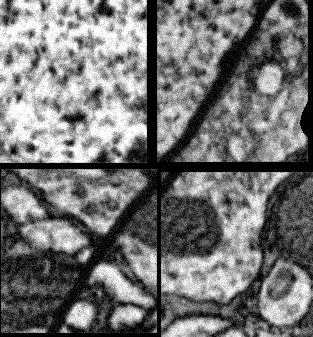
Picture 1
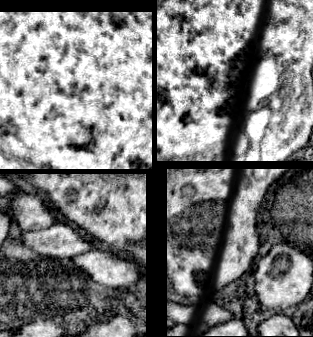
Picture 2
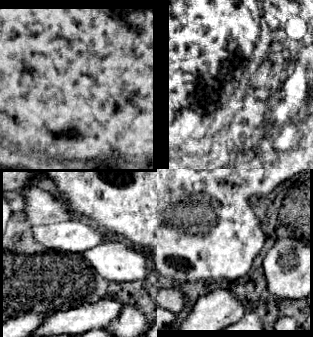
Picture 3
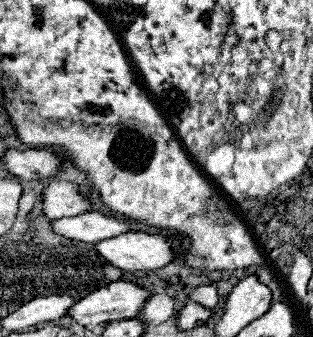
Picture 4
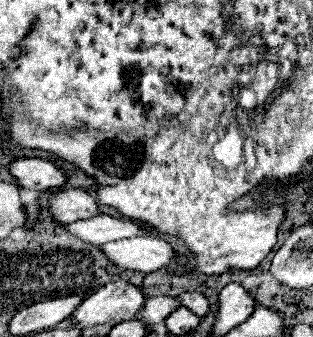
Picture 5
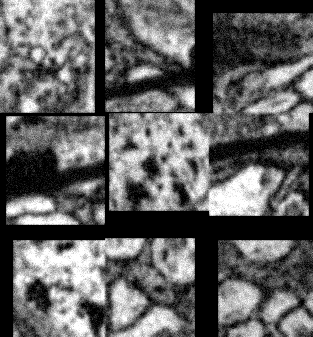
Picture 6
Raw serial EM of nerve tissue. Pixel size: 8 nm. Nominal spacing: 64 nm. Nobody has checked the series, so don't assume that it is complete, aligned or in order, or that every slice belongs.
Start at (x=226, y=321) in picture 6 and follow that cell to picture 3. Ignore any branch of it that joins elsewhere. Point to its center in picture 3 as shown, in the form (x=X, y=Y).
(x=101, y=315)

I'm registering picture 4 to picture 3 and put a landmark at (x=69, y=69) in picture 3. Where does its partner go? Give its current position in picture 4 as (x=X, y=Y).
(x=84, y=51)

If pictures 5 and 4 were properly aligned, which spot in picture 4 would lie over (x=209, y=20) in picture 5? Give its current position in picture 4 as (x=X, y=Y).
(x=193, y=27)

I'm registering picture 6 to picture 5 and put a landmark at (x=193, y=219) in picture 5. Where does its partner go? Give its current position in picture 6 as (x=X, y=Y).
(x=90, y=192)

